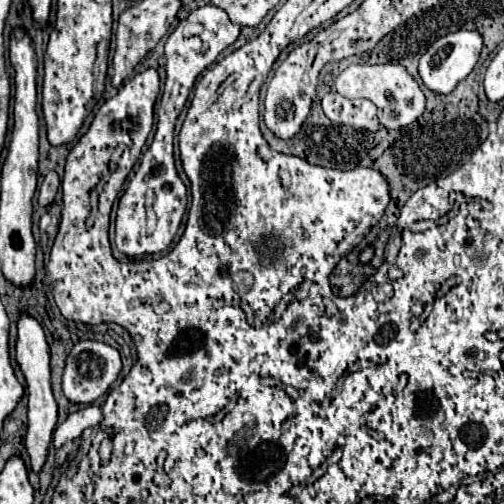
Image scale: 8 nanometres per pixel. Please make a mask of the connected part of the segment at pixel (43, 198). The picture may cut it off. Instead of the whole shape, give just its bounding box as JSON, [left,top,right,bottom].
[39,171,61,207]

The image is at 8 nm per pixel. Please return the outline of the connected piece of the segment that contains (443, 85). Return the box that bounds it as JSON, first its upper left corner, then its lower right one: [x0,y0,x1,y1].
[419,31,483,95]

